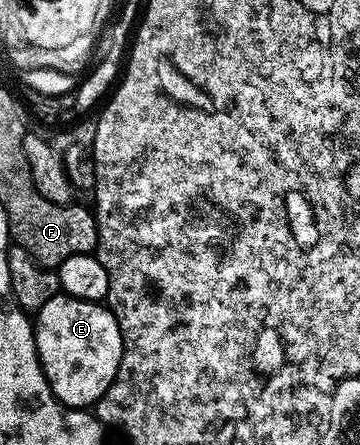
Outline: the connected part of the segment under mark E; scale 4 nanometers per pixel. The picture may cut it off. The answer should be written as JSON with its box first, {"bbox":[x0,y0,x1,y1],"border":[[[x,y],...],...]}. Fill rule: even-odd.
{"bbox":[34,295,124,410],"border":[[[57,295],[34,314],[34,332],[40,366],[61,405],[83,410],[95,406],[114,383],[124,350],[122,331],[111,309],[94,301]]]}

